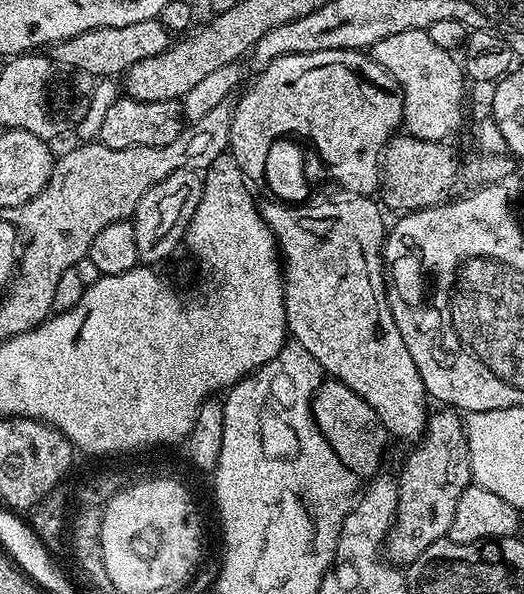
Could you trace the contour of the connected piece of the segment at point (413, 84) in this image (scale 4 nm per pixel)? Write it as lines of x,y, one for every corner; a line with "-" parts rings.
409,28
400,30
400,34
388,34
388,38
374,44
372,55
374,60
380,62
380,66
388,70
388,74
392,74
392,78
396,78
396,82
402,87
404,102
402,122
405,131
421,140
449,141
451,139
449,136
462,124
462,107
466,104
468,80
459,57
457,60
454,52
436,46
436,42
428,38
425,28

